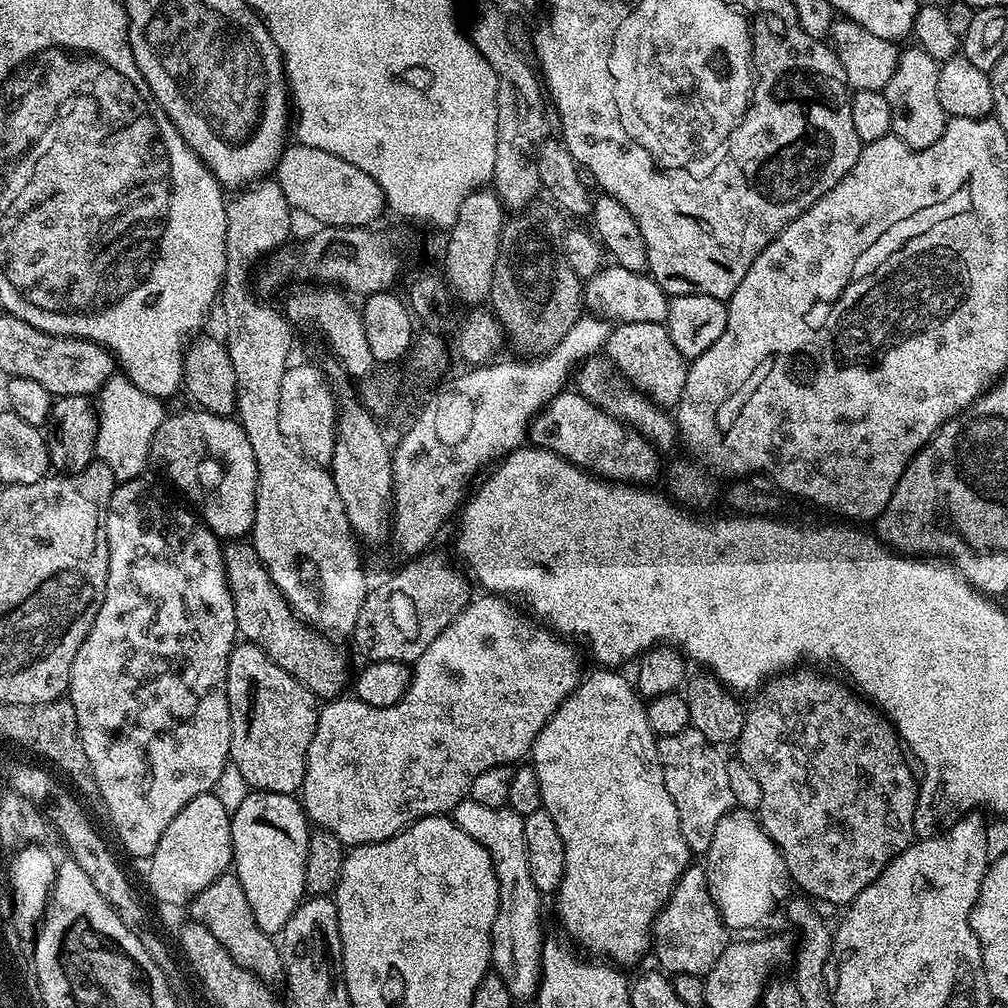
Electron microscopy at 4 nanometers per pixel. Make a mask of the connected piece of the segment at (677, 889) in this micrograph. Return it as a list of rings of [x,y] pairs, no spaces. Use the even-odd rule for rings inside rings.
[[[689,866],[672,887],[664,907],[656,914],[652,926],[656,960],[665,973],[680,978],[700,976],[711,972],[712,967],[722,958],[724,947],[730,943],[730,932],[715,906],[707,884],[703,867]]]

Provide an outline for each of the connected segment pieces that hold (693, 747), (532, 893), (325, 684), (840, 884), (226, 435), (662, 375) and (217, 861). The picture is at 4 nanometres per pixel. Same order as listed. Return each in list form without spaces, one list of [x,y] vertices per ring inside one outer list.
[[[691,726],[678,734],[659,737],[658,747],[666,790],[670,790],[670,798],[674,798],[678,810],[682,838],[689,853],[704,854],[711,844],[715,824],[734,808],[725,757],[720,757],[714,745]]]
[[[465,798],[454,809],[457,826],[470,838],[474,838],[490,854],[494,874],[498,882],[500,909],[492,927],[491,967],[502,978],[506,990],[513,1001],[531,1001],[540,987],[540,963],[544,953],[544,924],[540,921],[540,900],[542,894],[530,878],[530,862],[526,862],[526,842],[524,841],[524,817],[505,806],[482,806],[470,798]]]
[[[228,542],[223,545],[223,550],[237,633],[247,643],[260,645],[274,663],[286,670],[286,674],[305,684],[317,697],[331,697],[332,684],[338,683],[344,676],[343,654],[327,640],[327,635],[321,634],[297,615],[280,589],[273,584],[268,569],[252,549],[251,543]]]
[[[792,672],[789,676],[781,678],[780,688],[785,694],[757,693],[756,701],[749,708],[746,708],[746,711],[743,713],[744,725],[740,731],[740,739],[738,741],[738,747],[740,747],[738,759],[748,767],[750,774],[754,774],[754,778],[762,790],[758,821],[761,827],[764,828],[765,834],[780,849],[787,868],[787,875],[792,880],[793,878],[796,879],[797,886],[802,891],[809,892],[809,894],[804,893],[809,897],[817,896],[820,900],[829,900],[832,904],[847,906],[855,900],[860,891],[866,886],[870,886],[870,882],[874,882],[874,878],[878,878],[880,871],[898,853],[904,851],[909,844],[913,843],[912,819],[914,818],[918,797],[916,776],[912,773],[911,766],[908,765],[909,757],[906,755],[906,749],[900,737],[897,736],[891,720],[883,712],[873,707],[871,703],[861,699],[851,687],[848,687],[849,689],[843,688],[838,681],[827,680],[824,676],[815,676],[812,672]]]
[[[201,408],[193,409],[161,423],[152,440],[151,461],[166,466],[171,480],[192,502],[191,507],[213,533],[221,538],[243,537],[240,535],[247,535],[251,531],[256,513],[257,466],[253,447],[237,419],[214,415]]]
[[[623,322],[617,323],[608,335],[606,352],[616,363],[615,371],[632,388],[639,390],[661,409],[668,410],[680,403],[682,390],[686,386],[689,361],[680,353],[670,338],[663,323]]]
[[[213,794],[194,798],[166,826],[147,864],[149,890],[164,904],[187,905],[233,867],[230,813]]]

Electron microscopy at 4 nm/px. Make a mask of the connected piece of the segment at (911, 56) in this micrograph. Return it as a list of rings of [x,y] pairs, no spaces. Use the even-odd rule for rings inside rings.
[[[920,47],[904,48],[900,61],[890,78],[890,82],[882,89],[886,102],[890,102],[890,118],[892,132],[906,146],[911,148],[929,148],[942,138],[946,117],[942,110],[942,102],[938,102],[938,61],[930,58]]]

